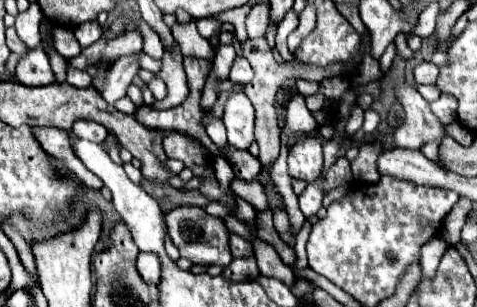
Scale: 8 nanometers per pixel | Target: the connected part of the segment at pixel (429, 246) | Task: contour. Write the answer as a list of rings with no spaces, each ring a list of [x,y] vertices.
[[[436,237],[436,239],[432,239],[430,243],[426,243],[422,247],[420,267],[422,267],[422,275],[426,279],[432,279],[434,277],[434,273],[438,269],[438,263],[440,263],[440,257],[444,255],[446,249],[448,249],[448,243],[442,237]]]

